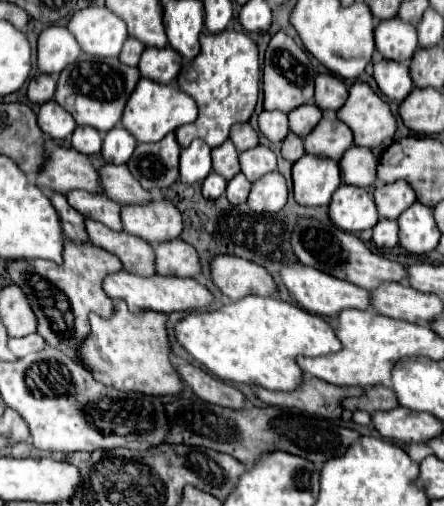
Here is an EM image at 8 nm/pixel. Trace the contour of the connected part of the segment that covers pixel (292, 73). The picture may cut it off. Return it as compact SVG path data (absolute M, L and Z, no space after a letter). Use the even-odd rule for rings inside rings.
M277 32L265 52L263 60L263 106L265 110L281 110L291 112L299 108L301 104L307 104L313 100L313 80L315 80L313 64L307 56L307 52L297 46L297 42L287 36L285 32Z

